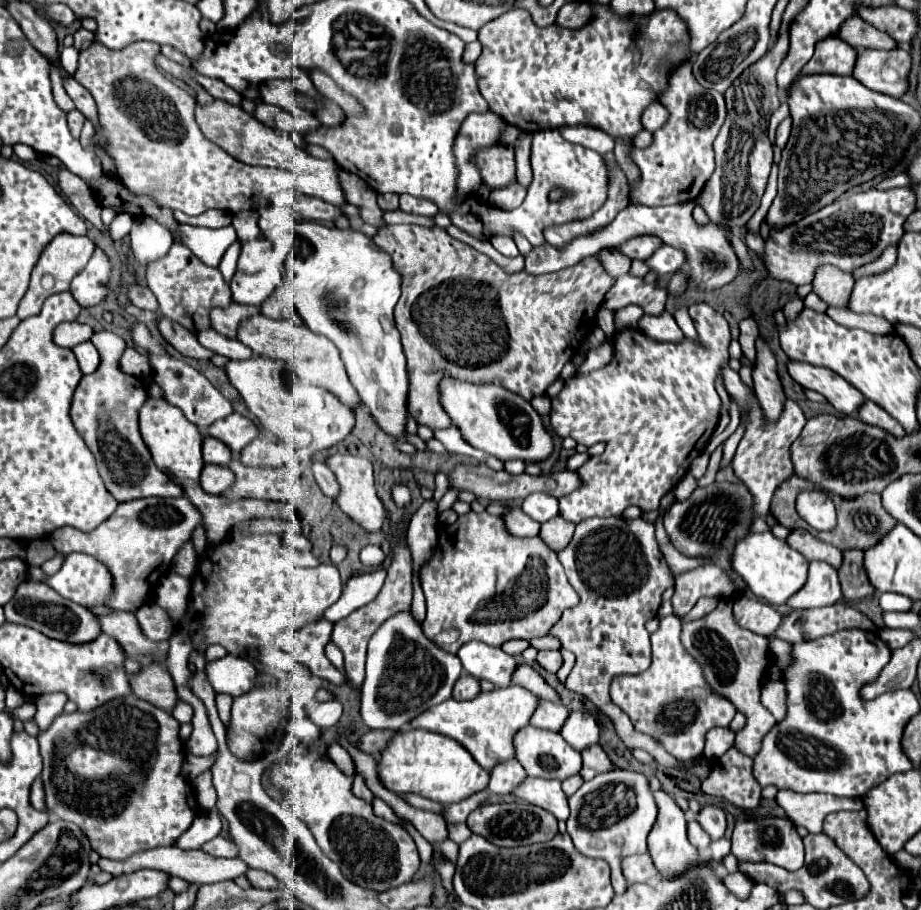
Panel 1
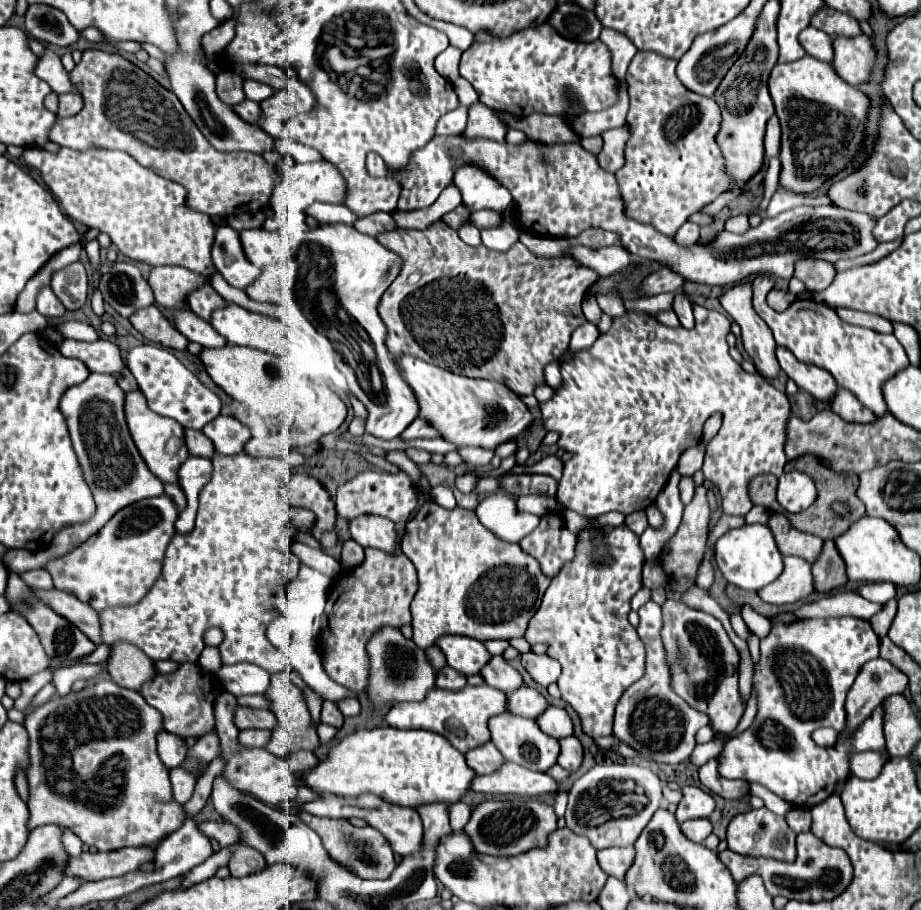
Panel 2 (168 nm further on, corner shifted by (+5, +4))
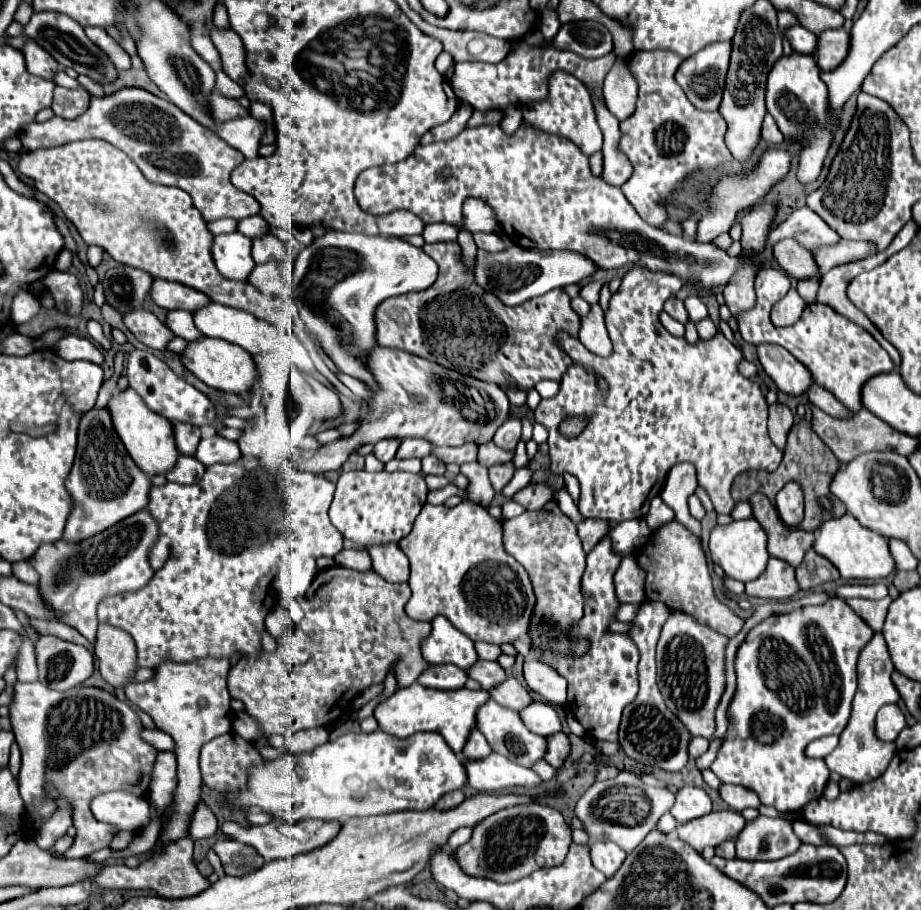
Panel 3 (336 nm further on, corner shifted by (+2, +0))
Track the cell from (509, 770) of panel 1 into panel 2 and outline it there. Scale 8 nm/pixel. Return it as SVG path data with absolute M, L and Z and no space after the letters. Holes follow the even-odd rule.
M486 743L484 747L478 747L476 751L468 751L466 755L468 765L478 773L478 775L492 775L504 765L502 753L494 747L494 743Z

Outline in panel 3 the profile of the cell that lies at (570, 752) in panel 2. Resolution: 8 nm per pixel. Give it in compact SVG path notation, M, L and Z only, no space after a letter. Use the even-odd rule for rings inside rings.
M553 733L547 739L547 751L545 751L545 761L551 767L561 767L561 763L569 757L569 739L565 733Z

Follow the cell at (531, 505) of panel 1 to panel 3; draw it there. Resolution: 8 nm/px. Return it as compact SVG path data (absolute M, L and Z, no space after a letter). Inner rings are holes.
M507 501L507 503L501 505L501 515L503 515L503 519L517 517L517 515L521 515L523 511L525 511L525 507L521 507L521 505L515 503L515 501Z

